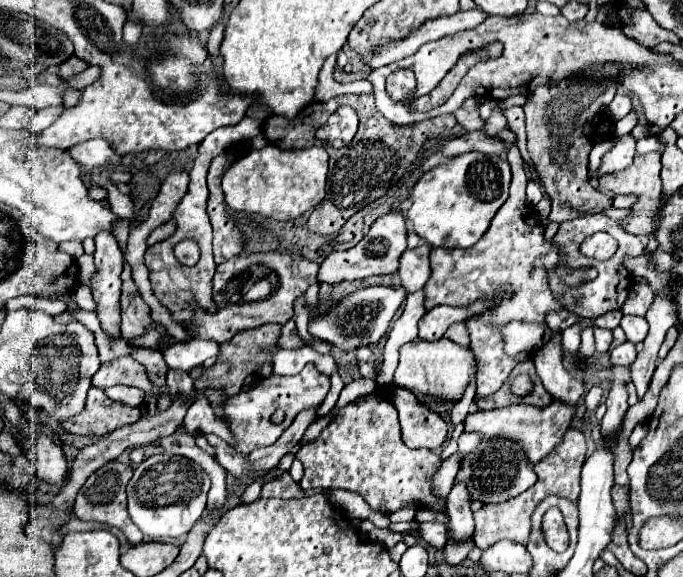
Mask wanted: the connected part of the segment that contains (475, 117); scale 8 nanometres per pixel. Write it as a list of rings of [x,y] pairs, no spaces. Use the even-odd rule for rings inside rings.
[[[474,97],[466,99],[464,105],[454,113],[454,117],[466,131],[482,131],[486,125],[486,121],[478,113],[478,101]]]

